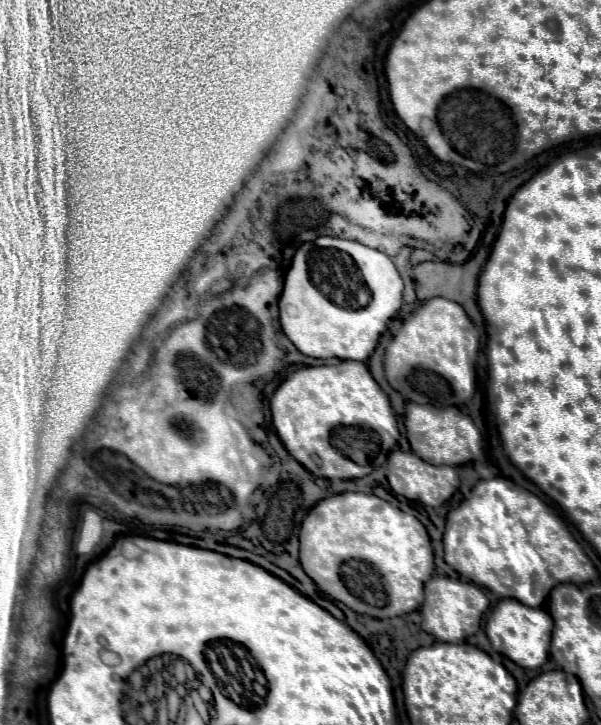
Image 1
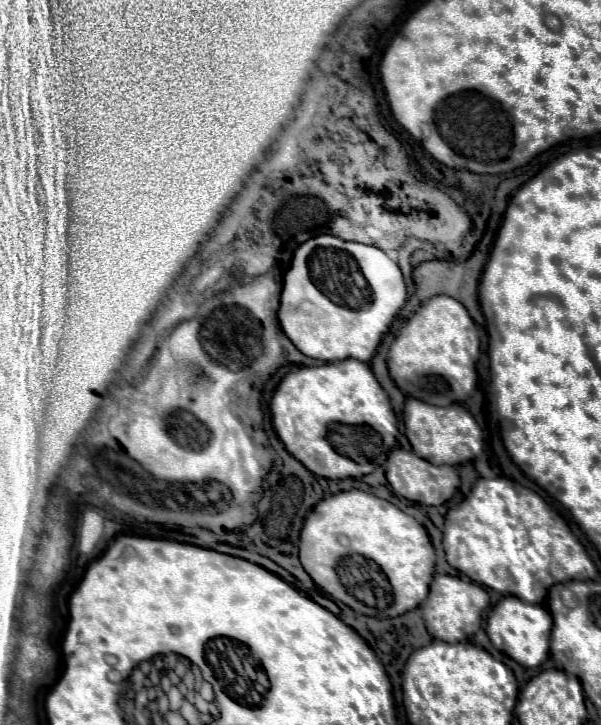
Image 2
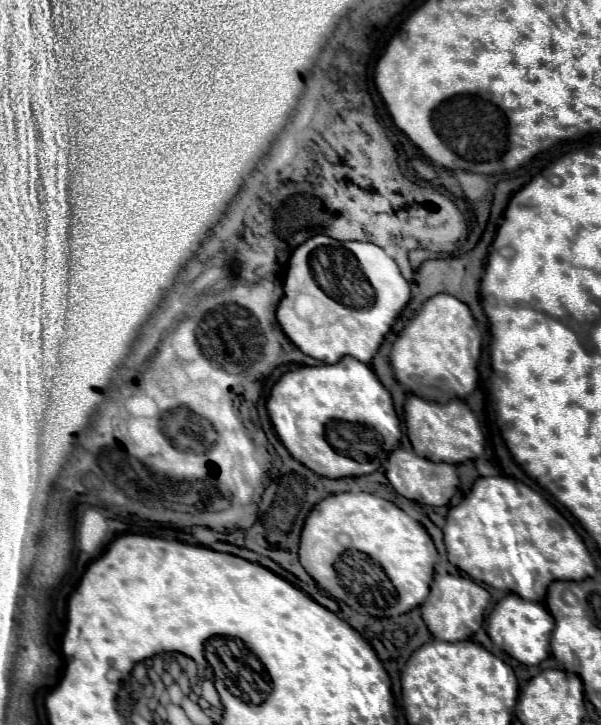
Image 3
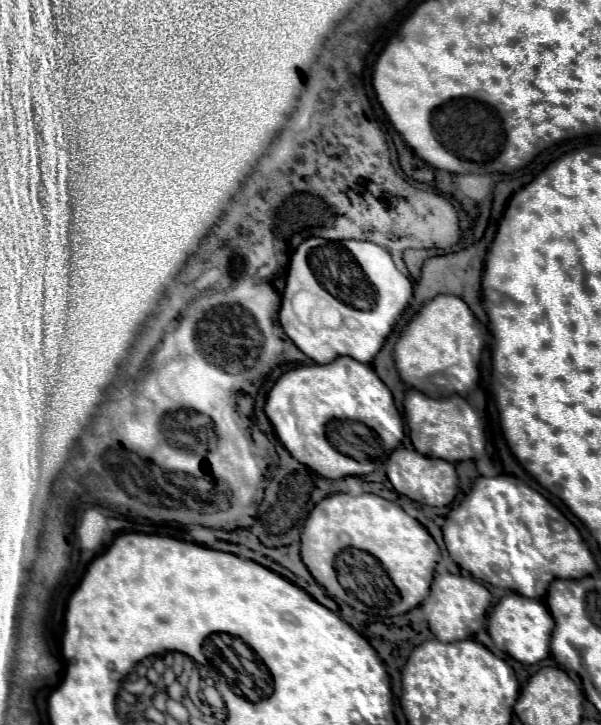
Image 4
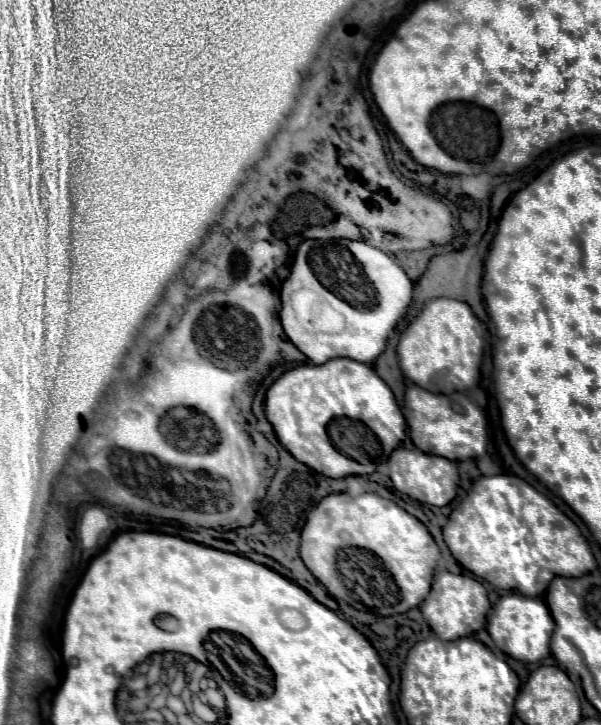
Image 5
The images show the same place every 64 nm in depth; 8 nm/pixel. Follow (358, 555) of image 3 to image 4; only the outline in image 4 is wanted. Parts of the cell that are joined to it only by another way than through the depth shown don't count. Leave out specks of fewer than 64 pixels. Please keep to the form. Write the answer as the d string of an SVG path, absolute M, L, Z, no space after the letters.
M332 494L320 500L310 512L302 528L300 556L310 574L322 584L330 598L344 600L354 610L374 616L396 616L416 608L430 590L434 566L438 562L438 546L428 530L398 504L388 502L376 494Z

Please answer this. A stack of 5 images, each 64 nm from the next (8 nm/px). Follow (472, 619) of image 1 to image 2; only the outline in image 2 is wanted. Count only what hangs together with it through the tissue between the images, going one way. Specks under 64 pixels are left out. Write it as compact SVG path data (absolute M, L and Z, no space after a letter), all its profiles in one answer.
M436 574L430 584L430 594L426 602L420 604L420 610L422 610L426 628L434 638L444 640L444 642L464 642L480 630L482 610L488 608L489 602L488 592L480 584L464 576Z

